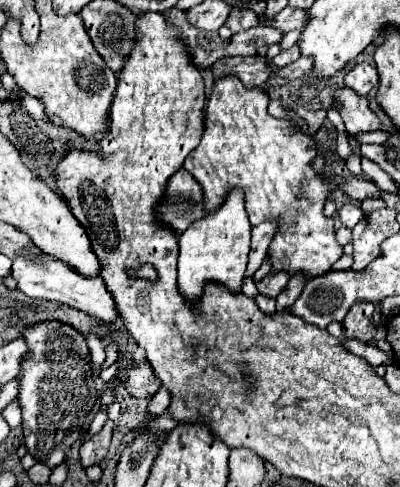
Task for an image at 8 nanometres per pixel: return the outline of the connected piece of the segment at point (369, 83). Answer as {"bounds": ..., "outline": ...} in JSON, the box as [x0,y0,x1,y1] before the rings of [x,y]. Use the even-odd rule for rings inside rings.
{"bounds":[344,63,378,96],"outline":[[[358,63],[352,71],[346,73],[344,77],[344,85],[352,91],[356,91],[358,95],[366,96],[368,91],[372,91],[378,85],[378,73],[376,67],[370,63]]]}

